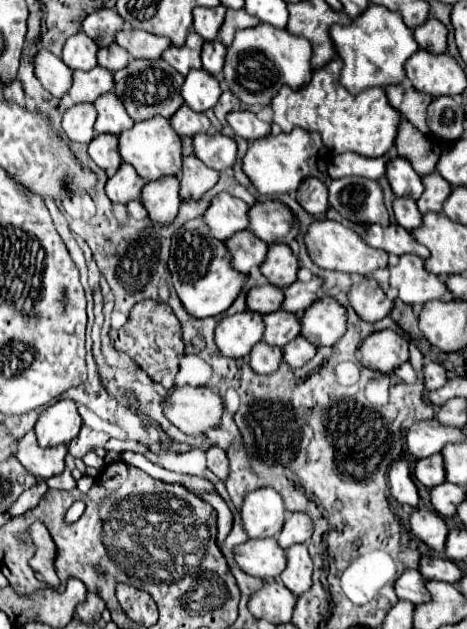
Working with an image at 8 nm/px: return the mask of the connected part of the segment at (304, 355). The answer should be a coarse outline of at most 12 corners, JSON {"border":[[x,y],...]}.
{"border":[[304,337],[282,347],[282,361],[294,369],[304,367],[316,347]]}

